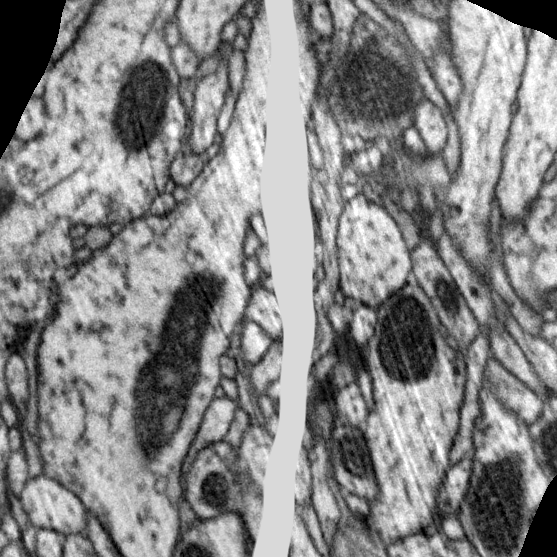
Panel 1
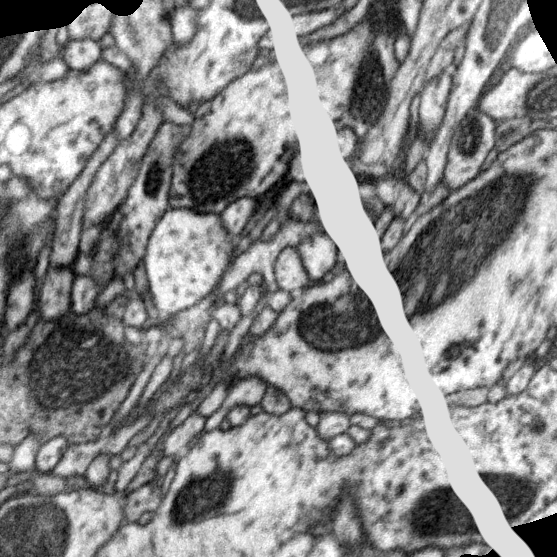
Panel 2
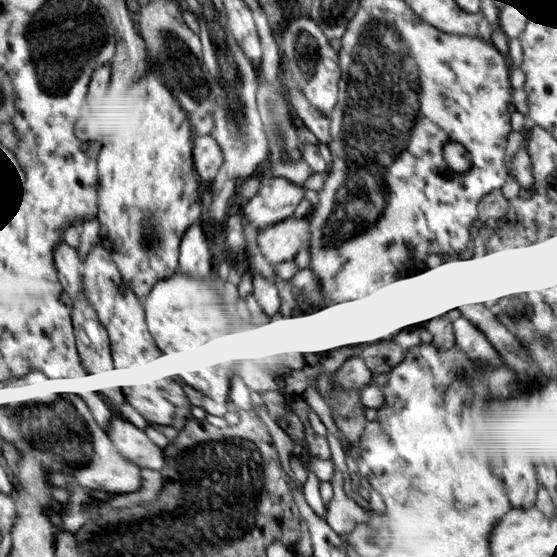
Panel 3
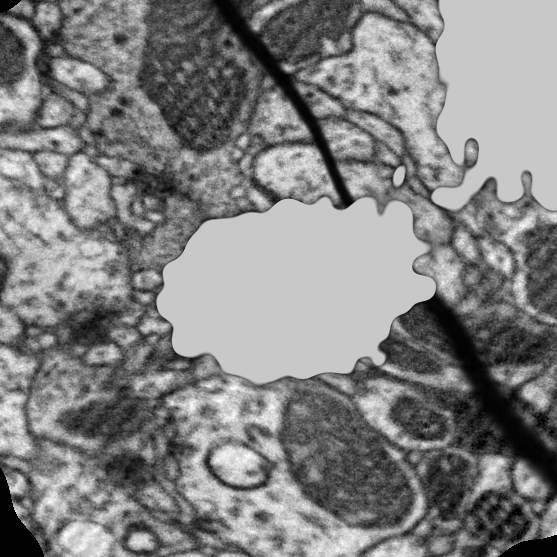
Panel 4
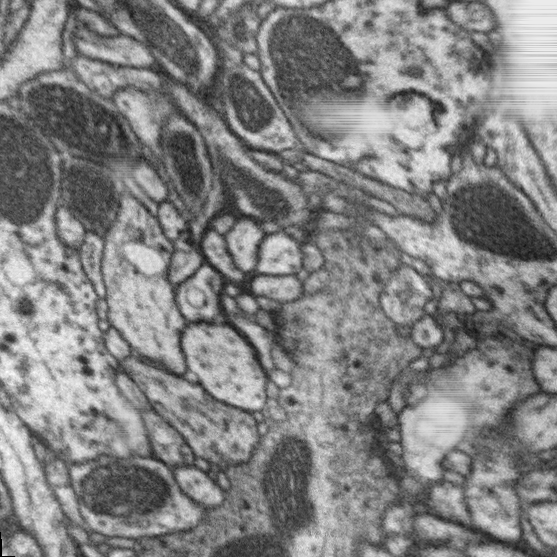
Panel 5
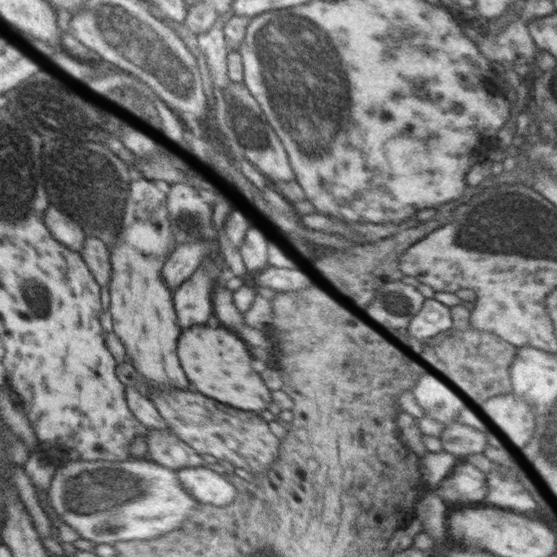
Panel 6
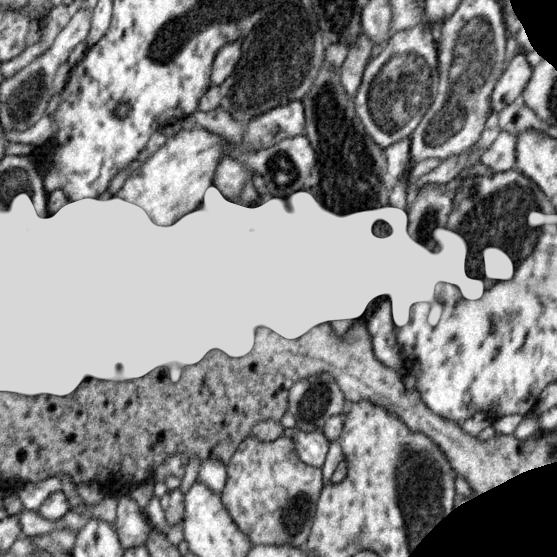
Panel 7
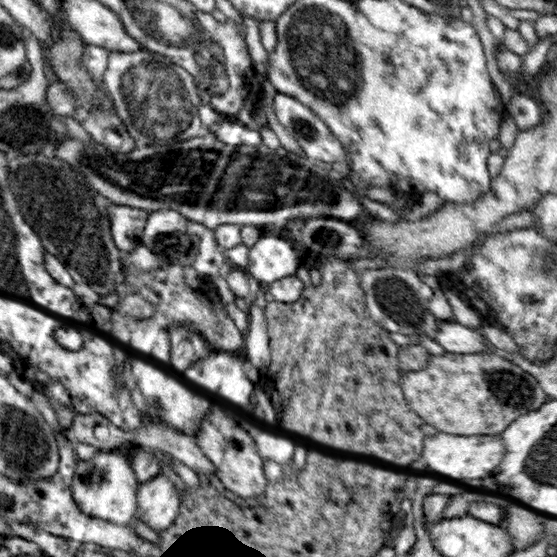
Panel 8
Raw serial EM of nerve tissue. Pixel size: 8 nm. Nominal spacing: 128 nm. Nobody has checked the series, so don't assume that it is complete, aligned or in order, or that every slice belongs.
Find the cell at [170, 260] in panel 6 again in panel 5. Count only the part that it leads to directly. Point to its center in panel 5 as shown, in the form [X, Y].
[182, 266]

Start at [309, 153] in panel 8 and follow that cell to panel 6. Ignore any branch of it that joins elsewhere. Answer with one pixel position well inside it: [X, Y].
[238, 114]

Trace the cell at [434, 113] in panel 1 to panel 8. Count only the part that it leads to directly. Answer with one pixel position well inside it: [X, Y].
[158, 504]

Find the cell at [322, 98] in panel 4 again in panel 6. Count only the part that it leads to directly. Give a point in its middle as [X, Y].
[166, 449]

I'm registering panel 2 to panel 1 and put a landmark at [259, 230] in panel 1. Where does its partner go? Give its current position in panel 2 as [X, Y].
[232, 319]

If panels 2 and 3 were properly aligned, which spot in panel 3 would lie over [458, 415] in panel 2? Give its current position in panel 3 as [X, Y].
[499, 218]

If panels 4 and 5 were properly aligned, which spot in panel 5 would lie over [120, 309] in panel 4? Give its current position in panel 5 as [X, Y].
[446, 317]

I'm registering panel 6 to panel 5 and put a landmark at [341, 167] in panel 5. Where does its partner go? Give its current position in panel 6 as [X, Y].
[324, 214]

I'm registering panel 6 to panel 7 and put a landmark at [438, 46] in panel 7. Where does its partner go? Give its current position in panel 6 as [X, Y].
[106, 61]

